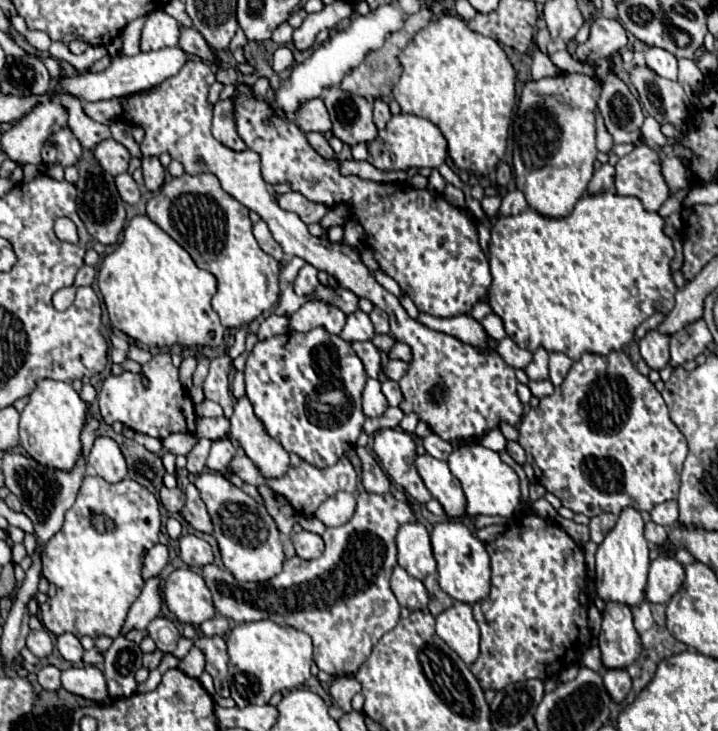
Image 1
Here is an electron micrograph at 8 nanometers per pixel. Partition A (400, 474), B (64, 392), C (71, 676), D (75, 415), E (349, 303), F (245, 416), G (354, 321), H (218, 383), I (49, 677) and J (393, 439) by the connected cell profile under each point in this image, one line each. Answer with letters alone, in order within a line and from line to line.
A J
B D
C
E
F
G
H
I

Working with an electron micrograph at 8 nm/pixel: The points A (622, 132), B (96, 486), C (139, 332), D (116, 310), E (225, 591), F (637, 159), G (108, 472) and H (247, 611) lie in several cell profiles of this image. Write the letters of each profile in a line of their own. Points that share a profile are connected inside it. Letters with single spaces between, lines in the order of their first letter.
A
B
C D
E H
F
G

